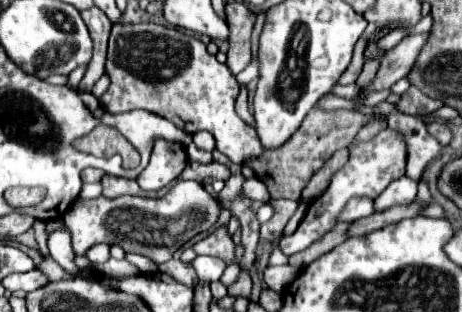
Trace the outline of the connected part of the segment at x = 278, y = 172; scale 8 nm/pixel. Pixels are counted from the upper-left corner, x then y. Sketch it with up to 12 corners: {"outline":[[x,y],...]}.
{"outline":[[312,108],[276,150],[246,158],[270,198],[298,200],[366,116]]}

